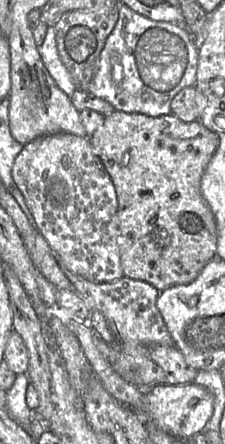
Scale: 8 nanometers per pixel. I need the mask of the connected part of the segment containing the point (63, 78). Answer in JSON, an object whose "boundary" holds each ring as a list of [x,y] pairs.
{"boundary":[[[48,26],[45,39],[42,45],[38,47],[38,52],[44,66],[55,81],[56,85],[69,98],[71,98],[76,88],[67,69],[60,60],[56,45],[56,35],[54,27]]]}

